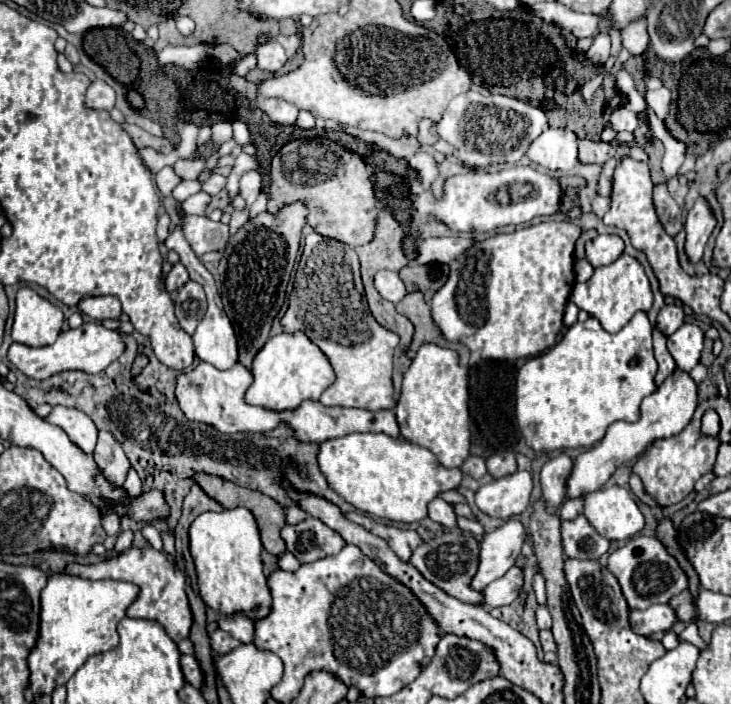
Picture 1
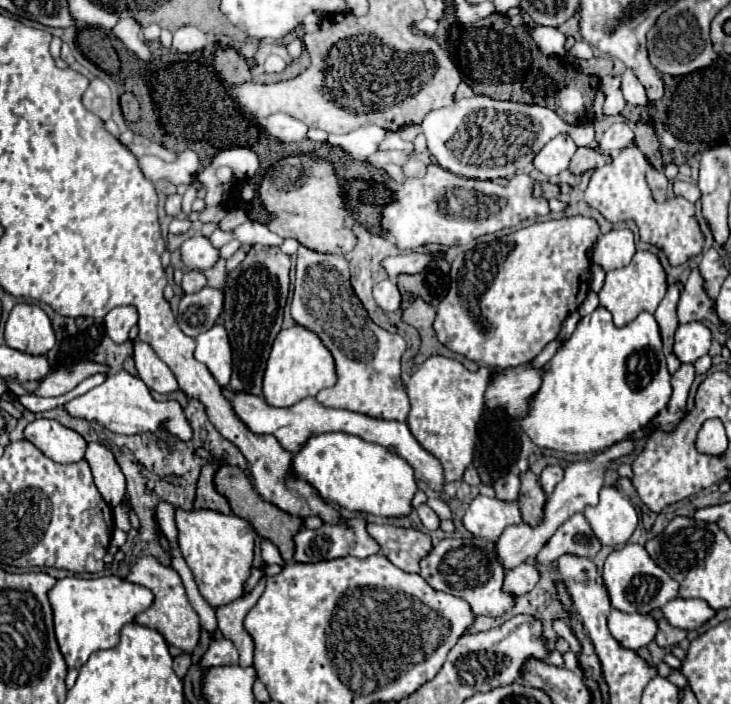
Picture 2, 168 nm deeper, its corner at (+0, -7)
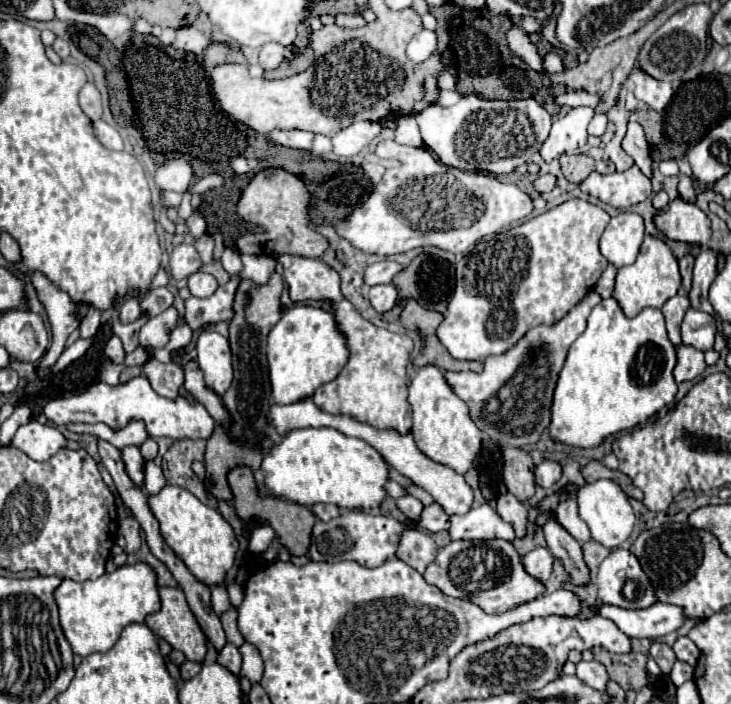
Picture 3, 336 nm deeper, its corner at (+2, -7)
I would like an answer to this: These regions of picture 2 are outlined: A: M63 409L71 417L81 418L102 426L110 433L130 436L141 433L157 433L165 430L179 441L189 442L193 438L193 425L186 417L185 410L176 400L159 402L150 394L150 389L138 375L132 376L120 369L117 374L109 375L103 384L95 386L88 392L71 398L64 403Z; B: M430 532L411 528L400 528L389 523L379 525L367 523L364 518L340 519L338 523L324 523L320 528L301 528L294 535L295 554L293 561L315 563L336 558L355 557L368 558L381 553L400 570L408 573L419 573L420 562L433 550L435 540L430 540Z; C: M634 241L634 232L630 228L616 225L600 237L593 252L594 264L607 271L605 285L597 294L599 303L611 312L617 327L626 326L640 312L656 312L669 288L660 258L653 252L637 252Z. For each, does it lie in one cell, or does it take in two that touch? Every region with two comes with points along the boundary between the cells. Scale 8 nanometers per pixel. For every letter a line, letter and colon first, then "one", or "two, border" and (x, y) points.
A: one
B: two, border (368, 524), (366, 530), (378, 544), (381, 552)
C: two, border (636, 250), (626, 265), (607, 271)

